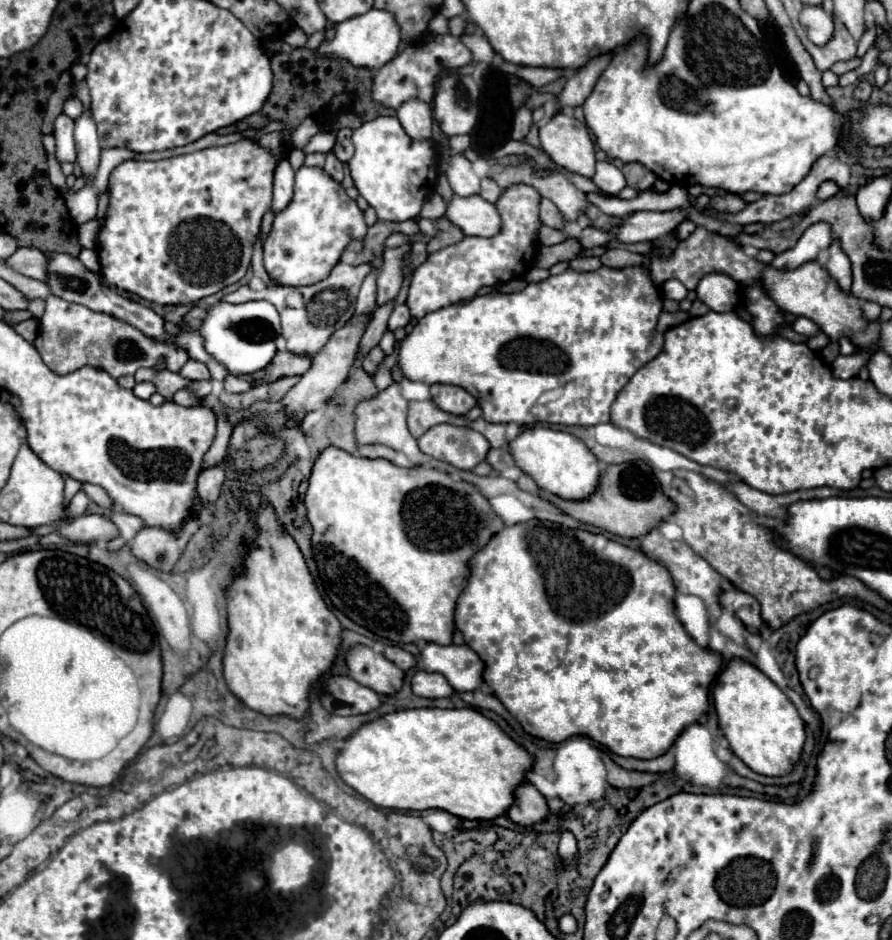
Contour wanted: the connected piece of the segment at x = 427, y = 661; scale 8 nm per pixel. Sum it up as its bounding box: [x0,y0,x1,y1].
[420,643,484,691]

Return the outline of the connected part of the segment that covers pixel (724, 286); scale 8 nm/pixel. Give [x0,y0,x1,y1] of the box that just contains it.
[696,273,742,311]

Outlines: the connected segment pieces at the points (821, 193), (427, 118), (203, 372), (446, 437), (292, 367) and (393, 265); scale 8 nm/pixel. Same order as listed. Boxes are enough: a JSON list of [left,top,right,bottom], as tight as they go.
[[816,181,840,201],[396,101,432,139],[180,359,210,381],[418,423,490,471],[242,351,310,383],[378,241,412,305]]

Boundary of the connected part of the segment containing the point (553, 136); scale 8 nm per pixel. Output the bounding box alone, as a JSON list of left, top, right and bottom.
[540,111,594,177]

